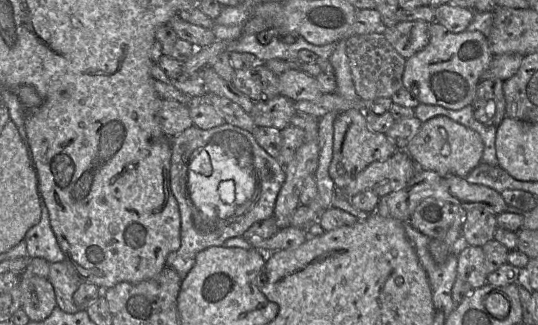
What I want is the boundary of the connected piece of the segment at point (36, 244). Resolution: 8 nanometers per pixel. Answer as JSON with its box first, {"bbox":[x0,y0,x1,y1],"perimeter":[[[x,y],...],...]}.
{"bbox":[26,198,65,264],"perimeter":[[[41,198],[41,219],[26,234],[29,258],[42,258],[49,264],[65,260],[65,255],[50,225],[49,211]]]}

